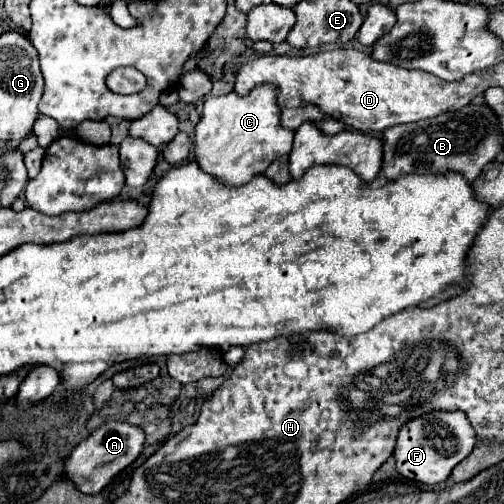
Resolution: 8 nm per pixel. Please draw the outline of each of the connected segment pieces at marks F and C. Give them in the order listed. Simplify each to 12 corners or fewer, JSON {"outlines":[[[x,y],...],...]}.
{"outlines":[[[462,410],[400,428],[396,470],[440,484],[478,440]],[[276,86],[210,96],[200,168],[240,186],[292,150]]]}

